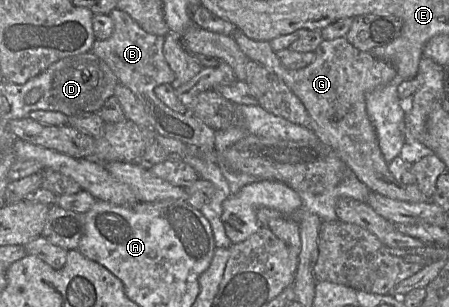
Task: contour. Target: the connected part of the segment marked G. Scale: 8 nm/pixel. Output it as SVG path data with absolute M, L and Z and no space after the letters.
M239 30L232 36L250 60L275 73L299 97L311 117L314 134L329 145L372 192L406 202L431 201L416 184L404 185L392 176L366 111L366 94L392 81L397 74L393 65L375 58L370 52L357 49L345 36L323 40L316 49L316 57L311 64L291 70L281 63L268 41L250 39Z

